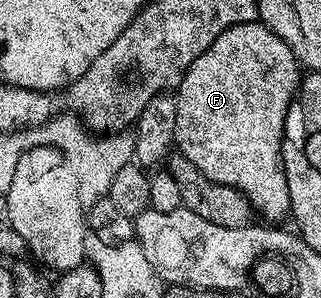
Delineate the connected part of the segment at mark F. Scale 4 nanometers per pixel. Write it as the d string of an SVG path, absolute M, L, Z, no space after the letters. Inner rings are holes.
M253 22L230 26L230 30L218 34L218 38L214 38L214 42L210 42L208 49L198 58L194 58L194 62L186 70L186 74L182 77L174 92L177 106L177 126L174 144L178 149L179 155L190 158L190 162L194 162L194 166L198 166L198 170L202 170L202 174L206 174L206 178L217 180L218 183L225 184L231 188L237 188L252 203L253 209L259 215L261 212L265 216L263 219L268 222L280 222L282 221L280 219L283 216L287 217L292 210L290 206L290 186L286 186L286 174L284 173L284 163L282 162L280 151L284 141L284 123L286 122L288 107L292 105L292 99L296 97L296 89L300 87L301 79L302 65L296 59L296 55L290 50L290 46L286 46L286 42L282 42L282 38L278 38L278 34L274 34L274 30L270 30L265 24Z

